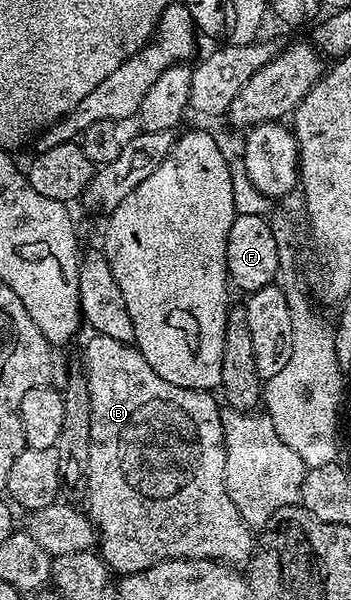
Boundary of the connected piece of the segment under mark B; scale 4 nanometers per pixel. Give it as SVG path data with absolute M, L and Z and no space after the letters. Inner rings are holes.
M92 333L90 337L87 347L83 350L83 366L81 366L82 373L87 376L89 400L91 401L91 423L89 424L91 443L89 444L89 464L87 465L85 491L87 506L85 505L85 510L96 528L97 553L103 559L103 563L119 576L136 574L153 564L164 562L167 558L209 558L222 560L227 564L250 563L253 553L253 530L247 525L241 512L237 512L237 504L233 504L227 491L223 416L216 395L210 390L190 390L169 384L169 380L161 380L161 376L157 376L157 372L153 372L153 368L149 368L145 356L141 356L141 352L134 345L121 340L113 340L113 336L104 334Z

